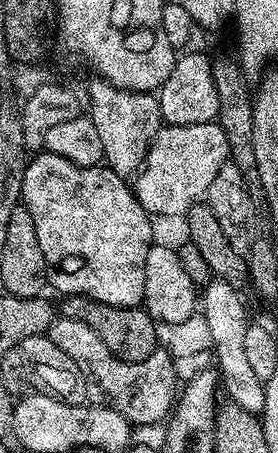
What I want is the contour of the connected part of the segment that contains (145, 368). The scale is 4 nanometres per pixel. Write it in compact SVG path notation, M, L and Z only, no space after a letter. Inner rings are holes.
M54 317L47 331L49 339L63 348L81 373L81 379L85 381L85 392L90 403L98 406L109 406L115 412L119 412L134 427L149 426L152 422L164 423L170 417L174 409L175 399L179 394L179 382L177 384L178 363L164 348L158 348L147 356L147 360L138 362L124 362L117 358L99 340L99 336L83 320L71 320L70 318Z

